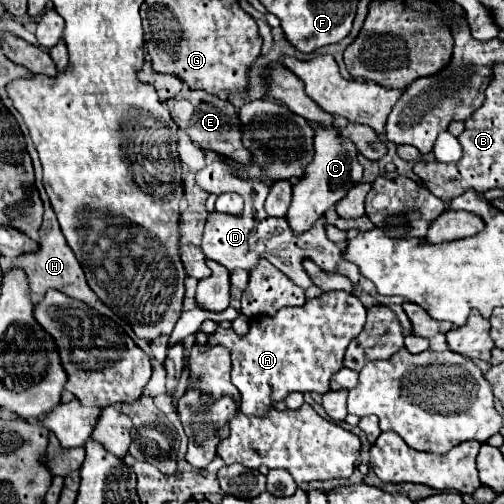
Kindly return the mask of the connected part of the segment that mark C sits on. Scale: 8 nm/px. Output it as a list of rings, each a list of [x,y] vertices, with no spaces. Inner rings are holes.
[[[317,128],[315,132],[315,158],[307,166],[307,174],[293,186],[293,202],[287,210],[287,222],[295,236],[305,234],[311,226],[363,176],[363,168],[357,162],[357,148],[353,142],[339,136],[339,128]]]

